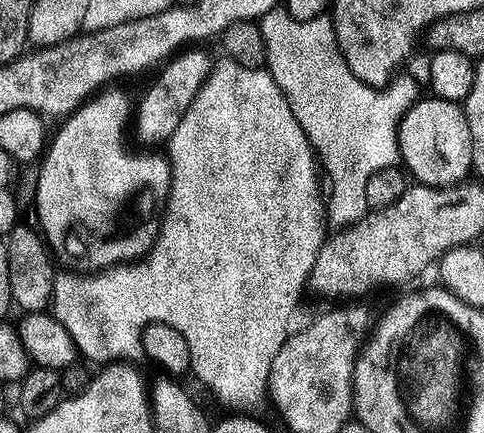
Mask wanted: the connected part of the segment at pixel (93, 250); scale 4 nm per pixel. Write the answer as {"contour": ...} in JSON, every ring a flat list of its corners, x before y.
{"contour":[[114,90,101,91,61,121,62,129,52,136,41,157,42,165,37,165,38,181,33,185,32,197,32,204,38,211,36,224,49,251,55,257,74,252,102,268,137,261,149,251,158,237,160,209,170,192,170,166,165,155,133,156,126,152,122,127,125,124,127,127,131,119,132,100,130,104,124,93,110,91]]}

